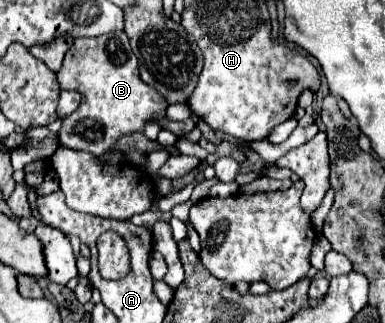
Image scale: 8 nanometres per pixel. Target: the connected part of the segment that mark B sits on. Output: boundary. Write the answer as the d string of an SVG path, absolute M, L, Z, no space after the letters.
M124 31L74 39L60 71L56 73L56 79L62 89L72 89L82 95L82 105L72 115L62 119L58 139L64 147L88 151L92 155L104 155L116 145L122 135L142 131L144 123L152 117L160 121L162 129L170 129L174 135L188 133L194 127L190 119L186 127L176 121L166 121L164 113L168 103L156 89L152 89L140 79L138 61L130 49Z

